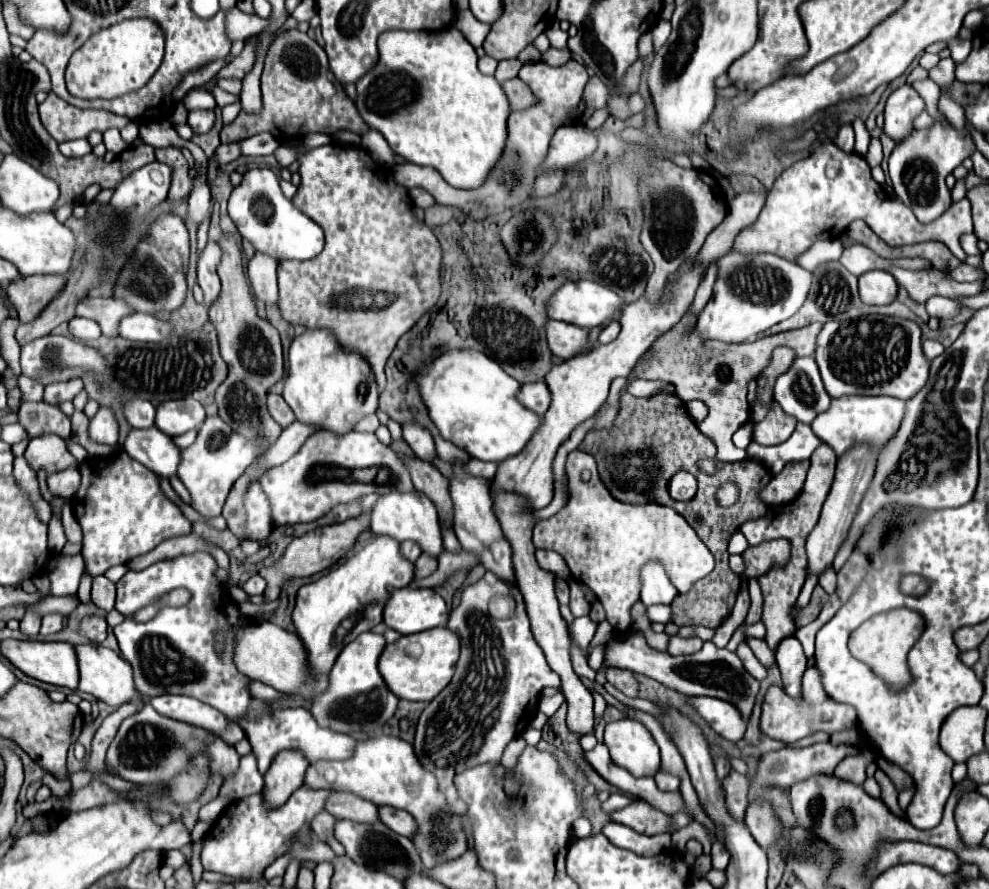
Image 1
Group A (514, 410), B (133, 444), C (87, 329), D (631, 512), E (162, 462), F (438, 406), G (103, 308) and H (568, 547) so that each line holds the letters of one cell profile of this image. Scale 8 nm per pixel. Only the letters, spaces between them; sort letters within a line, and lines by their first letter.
A F
B E
C
D H
G

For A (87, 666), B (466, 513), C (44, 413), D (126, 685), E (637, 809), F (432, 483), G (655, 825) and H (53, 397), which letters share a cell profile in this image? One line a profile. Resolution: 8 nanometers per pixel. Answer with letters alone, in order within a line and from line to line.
A D
B
C
E G
F
H

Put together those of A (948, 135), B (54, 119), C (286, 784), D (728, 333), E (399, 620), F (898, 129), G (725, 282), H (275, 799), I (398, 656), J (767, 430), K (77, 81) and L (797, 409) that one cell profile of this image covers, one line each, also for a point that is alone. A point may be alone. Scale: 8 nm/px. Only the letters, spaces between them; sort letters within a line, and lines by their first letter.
A
B
C H
D G
E
F
I
J
K
L

